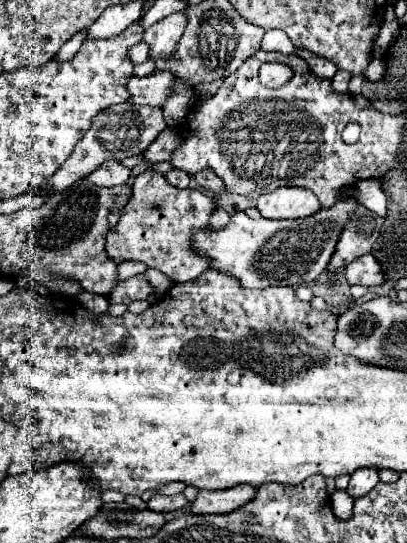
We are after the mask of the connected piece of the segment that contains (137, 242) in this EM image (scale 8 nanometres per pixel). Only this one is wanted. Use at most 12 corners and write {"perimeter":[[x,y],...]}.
{"perimeter":[[147,169],[109,231],[115,263],[175,283],[211,269],[191,237],[213,197]]}

